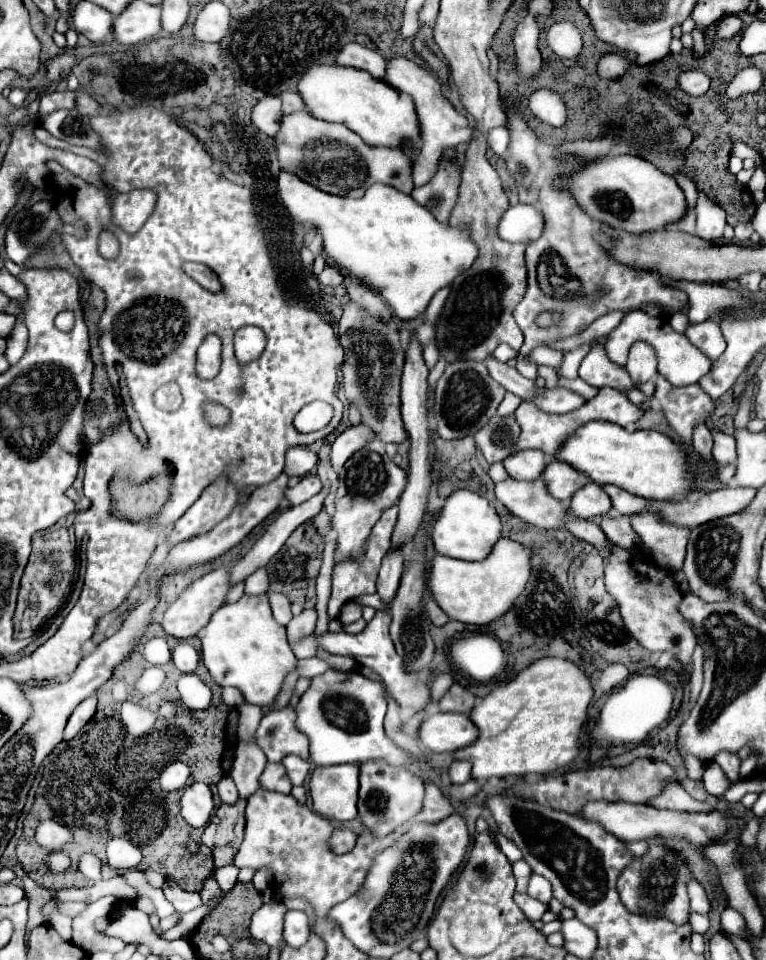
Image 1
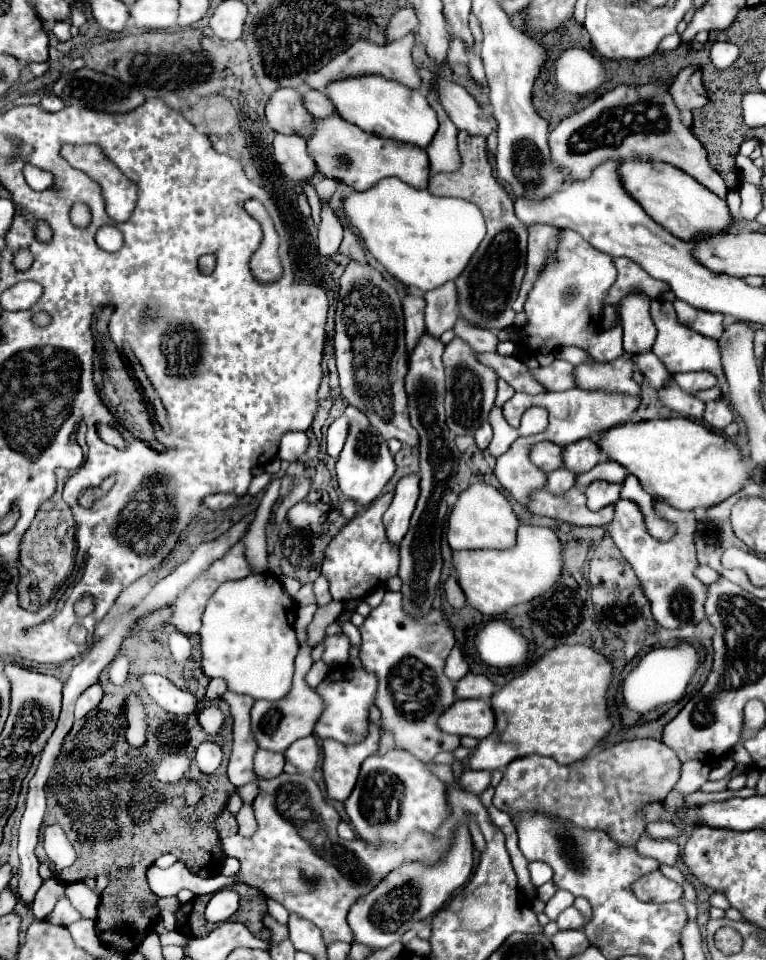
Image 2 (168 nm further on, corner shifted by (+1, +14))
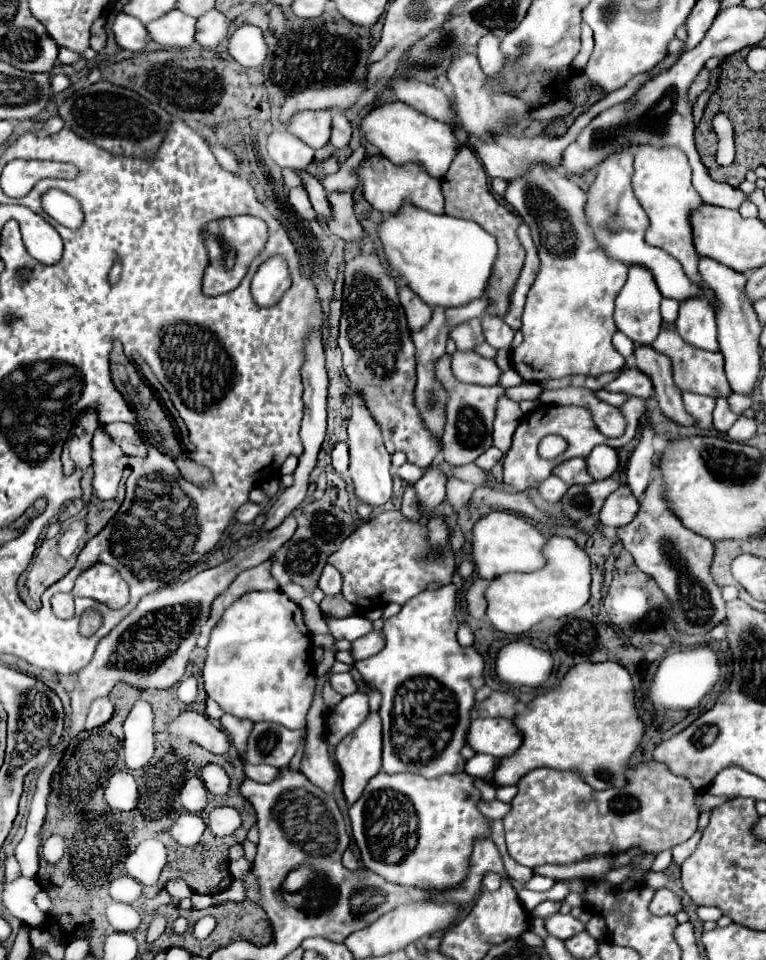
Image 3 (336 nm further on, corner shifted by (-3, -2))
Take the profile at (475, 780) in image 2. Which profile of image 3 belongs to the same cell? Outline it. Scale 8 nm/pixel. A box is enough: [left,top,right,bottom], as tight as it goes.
[479,802,511,820]

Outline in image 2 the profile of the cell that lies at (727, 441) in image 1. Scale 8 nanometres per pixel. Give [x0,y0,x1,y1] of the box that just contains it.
[703,400,733,432]

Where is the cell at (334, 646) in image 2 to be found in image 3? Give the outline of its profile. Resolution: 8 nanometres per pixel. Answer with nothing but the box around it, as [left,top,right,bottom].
[351,630,385,660]

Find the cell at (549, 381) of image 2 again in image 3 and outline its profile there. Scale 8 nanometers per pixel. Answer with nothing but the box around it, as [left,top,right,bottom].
[497,368,523,388]

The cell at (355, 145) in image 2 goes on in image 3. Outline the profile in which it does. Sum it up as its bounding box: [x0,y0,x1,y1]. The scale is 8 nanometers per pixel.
[357,156,445,214]

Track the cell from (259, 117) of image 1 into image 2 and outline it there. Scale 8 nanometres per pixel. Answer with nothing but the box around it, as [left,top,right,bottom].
[265,88,311,136]

